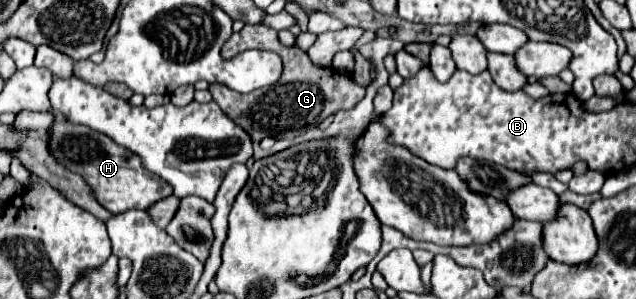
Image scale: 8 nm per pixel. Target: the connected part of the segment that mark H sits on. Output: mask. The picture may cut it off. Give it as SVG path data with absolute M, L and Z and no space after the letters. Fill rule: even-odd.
M69 121L53 123L49 127L49 151L57 163L65 165L69 171L81 175L91 187L95 199L113 213L123 213L129 209L147 209L163 197L173 193L171 185L157 179L157 175L145 171L139 157L133 157L131 151L117 145L107 135L93 131L85 125L75 125Z

